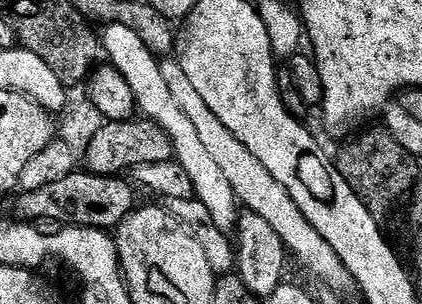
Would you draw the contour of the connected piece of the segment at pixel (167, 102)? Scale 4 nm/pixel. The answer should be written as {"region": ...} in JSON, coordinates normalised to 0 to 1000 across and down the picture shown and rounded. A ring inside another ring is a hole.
{"region":[[[254,76],[244,92],[251,95],[239,95],[237,105],[239,168],[261,194],[254,201],[284,230],[284,243],[294,243],[303,283],[313,293],[325,365],[344,391],[370,401],[389,428],[389,441],[408,454],[412,523],[427,546],[436,546],[436,572],[445,572],[455,599],[460,655],[493,678],[493,704],[502,704],[502,730],[512,730],[521,757],[540,770],[552,766],[562,753],[569,707],[564,645],[550,625],[550,599],[540,599],[536,576],[521,563],[519,539],[502,523],[498,497],[481,477],[455,388],[445,388],[445,375],[427,362],[408,296],[398,296],[398,270],[389,270],[377,188],[358,171],[351,151],[341,151],[341,138],[332,138],[332,122],[313,112],[303,86]]]}

